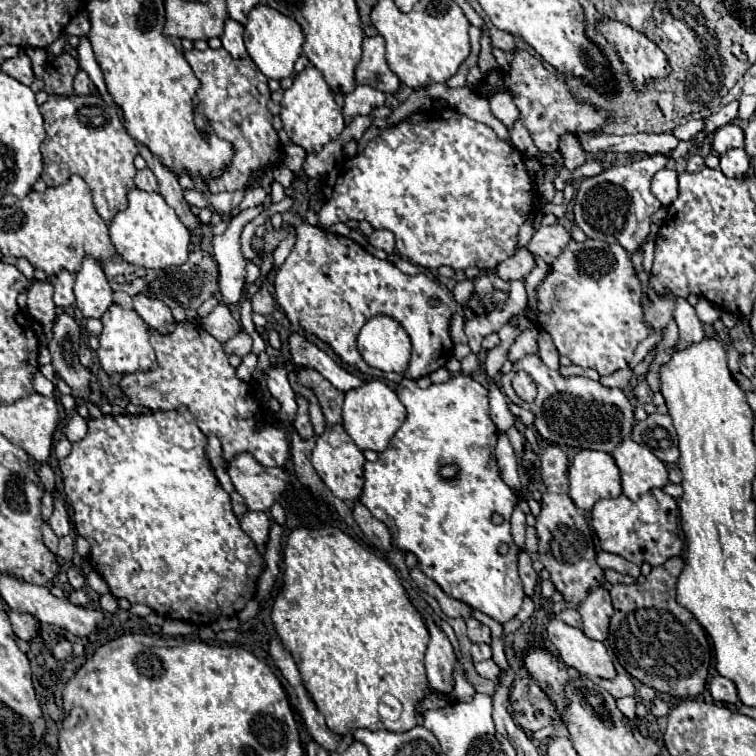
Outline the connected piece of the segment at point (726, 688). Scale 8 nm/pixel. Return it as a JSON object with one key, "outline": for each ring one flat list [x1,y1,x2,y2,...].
{"outline":[[716,675,710,681,710,693,712,693,714,701,722,701,722,703,728,703,728,705,734,705,738,701,736,685,730,679,722,677,722,675]]}

